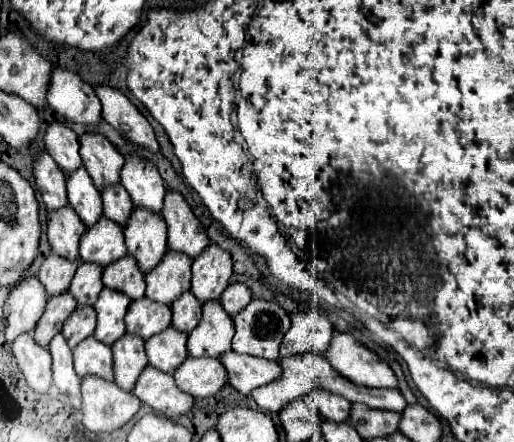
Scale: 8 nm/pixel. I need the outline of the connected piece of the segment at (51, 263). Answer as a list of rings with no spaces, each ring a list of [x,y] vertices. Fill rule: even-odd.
[[[50,254],[42,262],[38,280],[44,284],[48,298],[58,296],[58,294],[62,294],[62,292],[68,290],[72,278],[76,274],[76,268],[78,268],[78,264],[72,264],[72,262],[64,260],[64,258],[56,256],[56,254]]]

